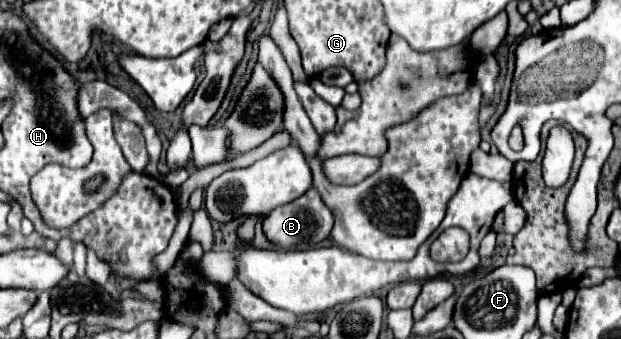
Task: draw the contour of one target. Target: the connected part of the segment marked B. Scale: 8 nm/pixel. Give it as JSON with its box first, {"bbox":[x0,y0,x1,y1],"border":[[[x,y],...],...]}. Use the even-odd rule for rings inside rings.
{"bbox":[263,189,333,249],"border":[[[309,189],[299,199],[287,203],[287,205],[281,205],[281,207],[273,209],[269,215],[265,215],[263,233],[279,249],[309,249],[309,247],[313,247],[311,243],[321,243],[323,239],[329,237],[331,225],[333,225],[331,211],[327,209],[327,205],[323,203],[319,193],[315,189]]]}

